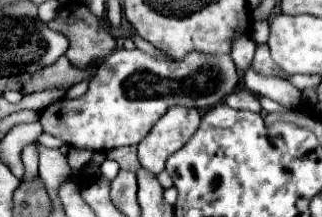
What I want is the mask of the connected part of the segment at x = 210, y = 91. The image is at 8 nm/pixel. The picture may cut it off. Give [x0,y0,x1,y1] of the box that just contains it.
[39,49,239,151]

